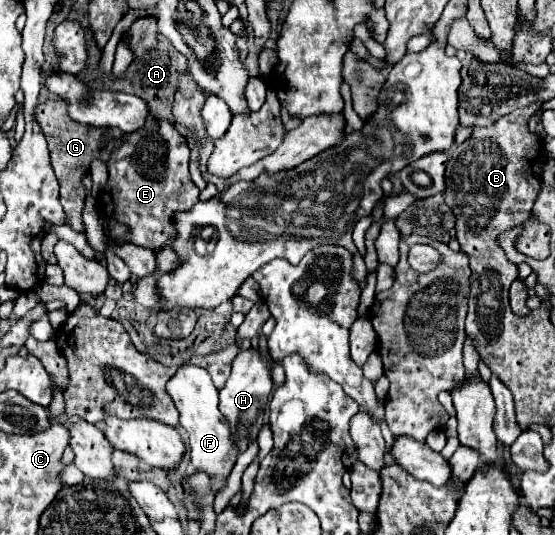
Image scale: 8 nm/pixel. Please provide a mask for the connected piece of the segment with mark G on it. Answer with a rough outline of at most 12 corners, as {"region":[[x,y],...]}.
{"region":[[65,102],[37,104],[35,120],[47,142],[59,200],[75,232],[85,232],[81,178],[103,150],[103,130],[77,126]]}

